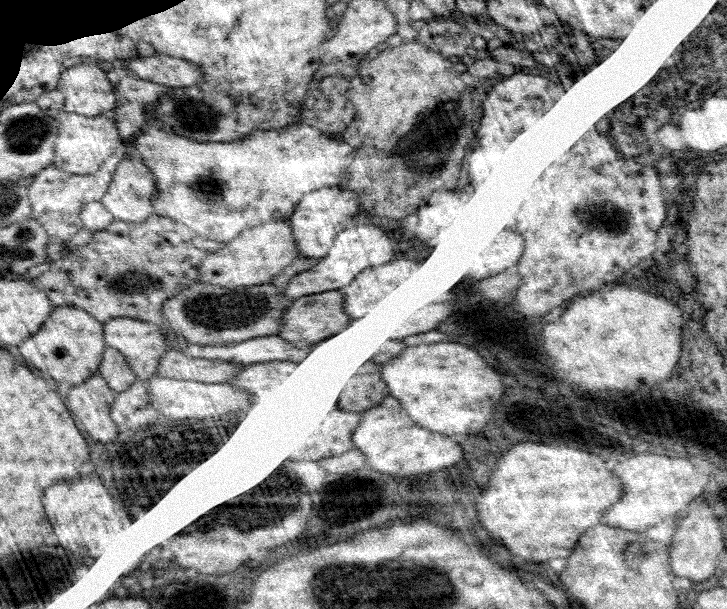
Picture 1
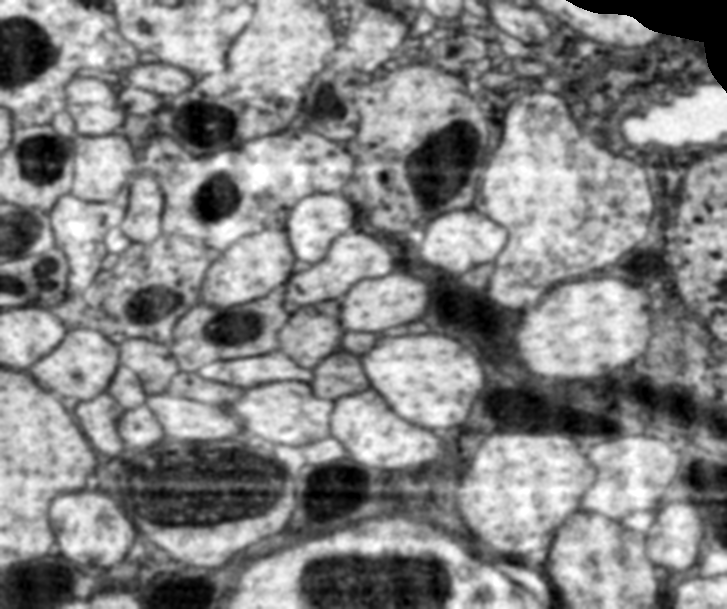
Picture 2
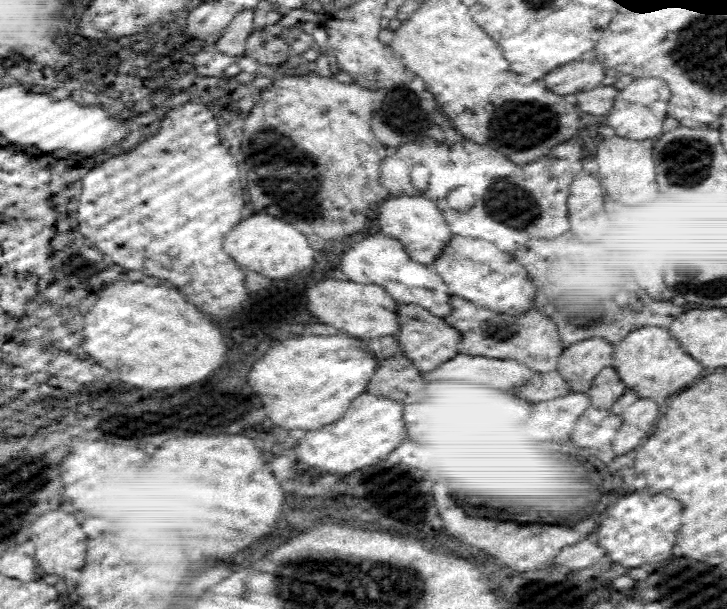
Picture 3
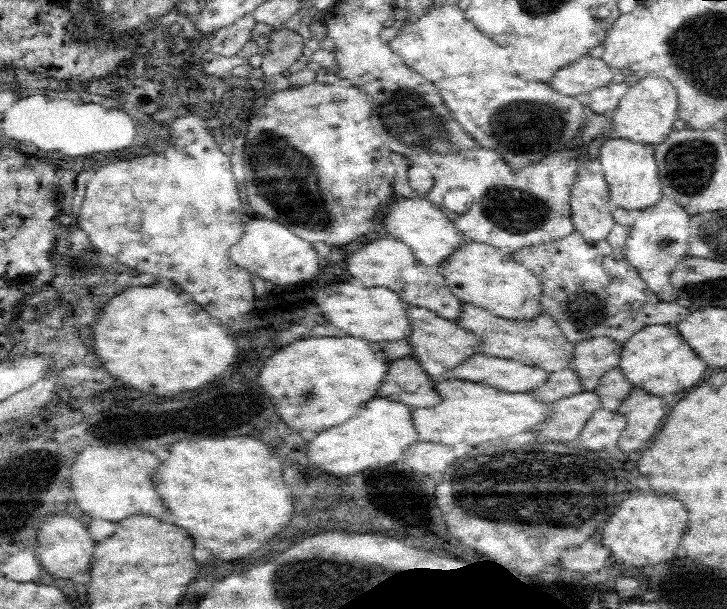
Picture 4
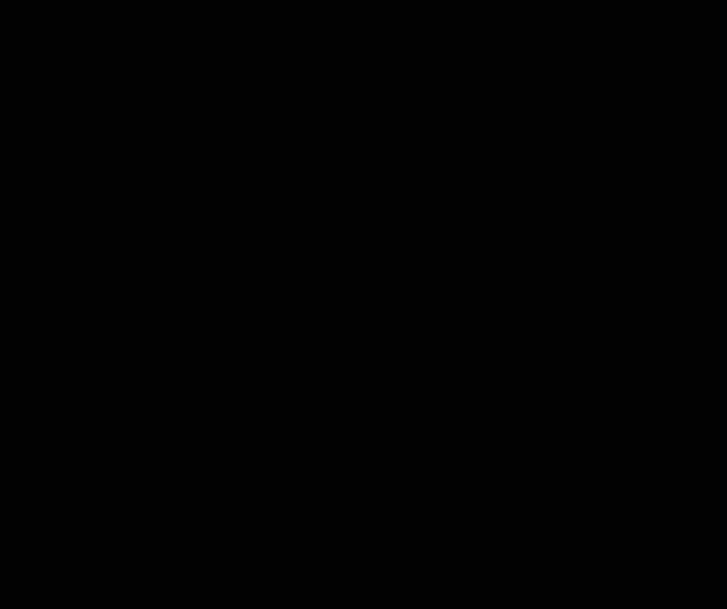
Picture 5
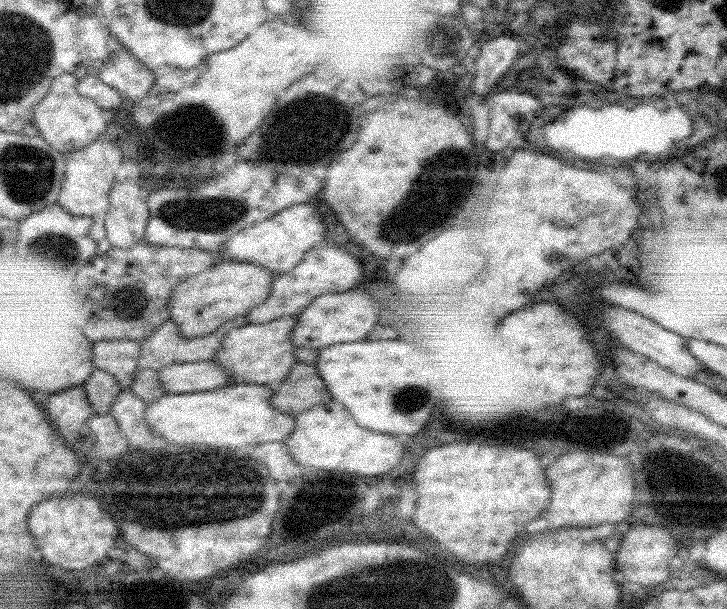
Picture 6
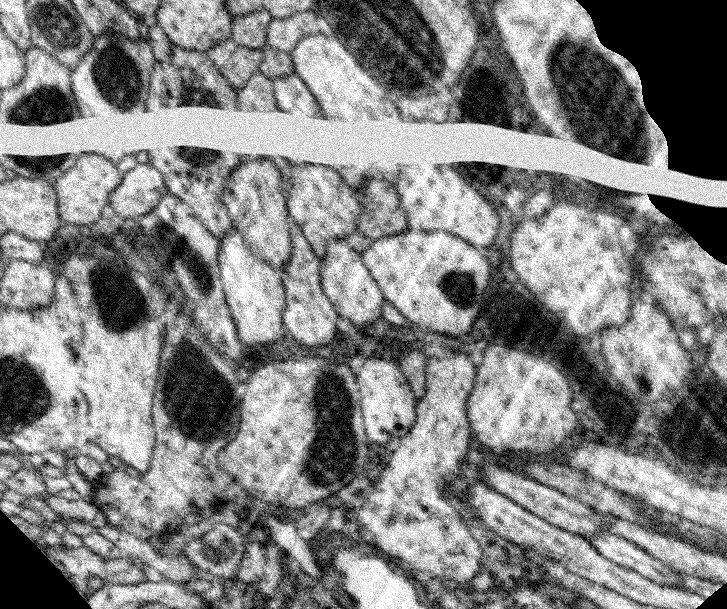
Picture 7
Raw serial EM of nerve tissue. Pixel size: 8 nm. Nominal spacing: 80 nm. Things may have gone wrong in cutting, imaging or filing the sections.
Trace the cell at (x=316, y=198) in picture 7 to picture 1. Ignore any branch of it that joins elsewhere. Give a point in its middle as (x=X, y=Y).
(x=316, y=317)

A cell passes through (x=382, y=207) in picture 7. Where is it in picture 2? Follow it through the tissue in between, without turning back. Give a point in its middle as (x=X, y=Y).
(x=342, y=374)

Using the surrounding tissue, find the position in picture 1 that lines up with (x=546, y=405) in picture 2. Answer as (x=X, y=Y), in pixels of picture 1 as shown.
(x=561, y=421)

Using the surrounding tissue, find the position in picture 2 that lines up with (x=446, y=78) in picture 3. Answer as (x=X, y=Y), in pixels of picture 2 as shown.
(x=280, y=78)

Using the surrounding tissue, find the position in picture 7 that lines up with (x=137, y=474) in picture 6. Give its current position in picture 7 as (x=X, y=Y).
(x=340, y=5)

